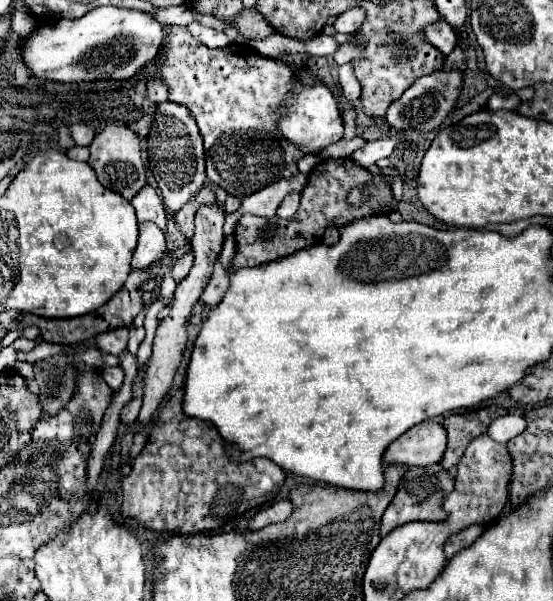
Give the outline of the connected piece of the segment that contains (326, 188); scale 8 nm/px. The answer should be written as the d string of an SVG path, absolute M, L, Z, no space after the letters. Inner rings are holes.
M338 158L338 160L322 160L310 174L308 184L302 192L300 208L294 214L292 220L282 220L282 218L272 218L272 220L262 220L258 216L242 216L238 226L236 226L236 244L238 252L234 258L234 266L258 266L264 262L274 262L278 258L284 258L288 254L294 254L302 248L310 248L314 244L322 242L324 230L332 226L346 226L354 220L366 218L366 216L376 216L376 214L390 214L394 210L394 194L388 184L388 180L382 174L372 174L366 168L360 168L354 160L350 158ZM366 184L374 194L370 194L368 204L362 208L354 210L348 202L346 196L352 186ZM374 186L374 188L372 188ZM332 214L332 216L330 216ZM332 218L332 220L330 220Z

